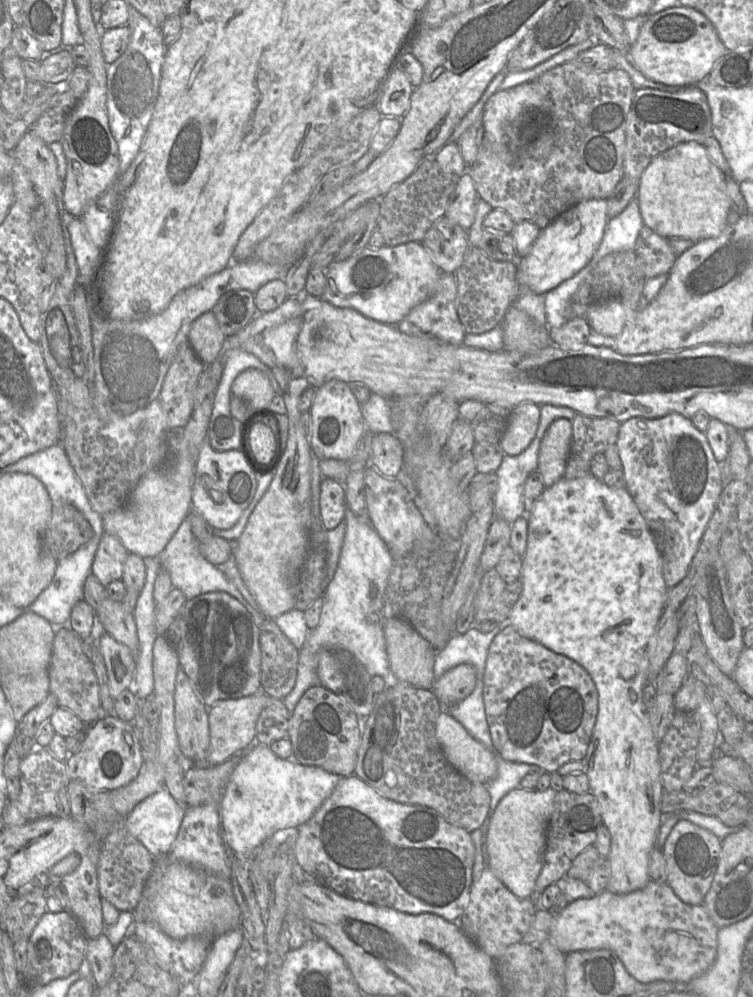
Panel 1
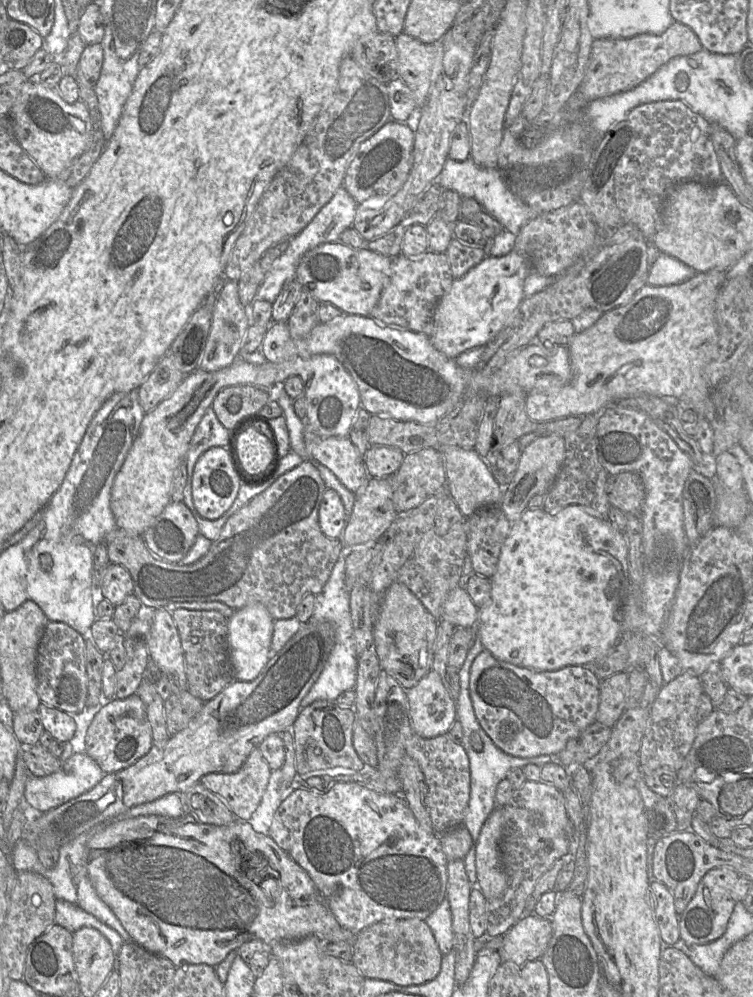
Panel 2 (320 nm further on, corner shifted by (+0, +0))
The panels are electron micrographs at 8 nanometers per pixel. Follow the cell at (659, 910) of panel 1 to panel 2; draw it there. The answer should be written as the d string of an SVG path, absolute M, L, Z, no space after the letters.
M525 914L504 935L503 945L497 950L501 961L522 965L540 959L549 946L552 934L550 918Z

